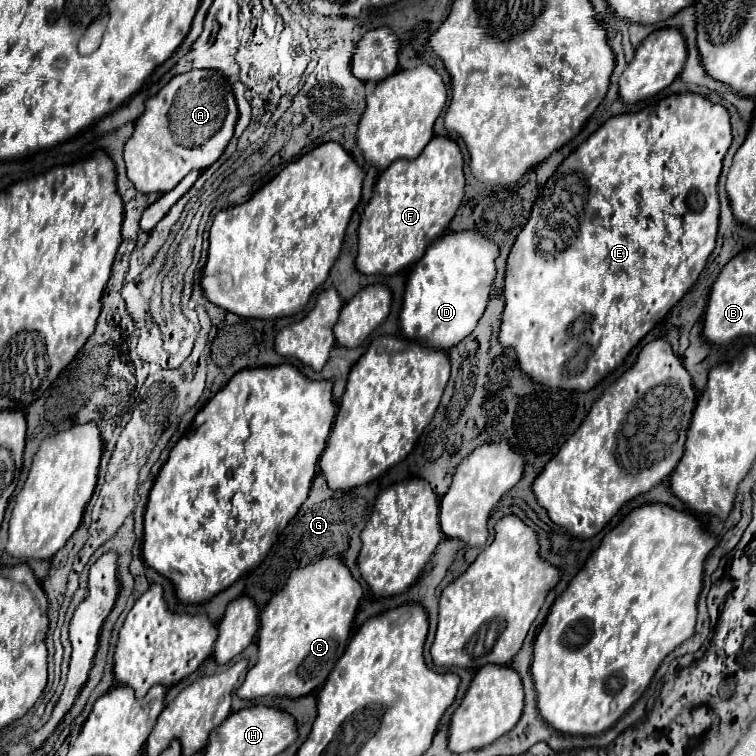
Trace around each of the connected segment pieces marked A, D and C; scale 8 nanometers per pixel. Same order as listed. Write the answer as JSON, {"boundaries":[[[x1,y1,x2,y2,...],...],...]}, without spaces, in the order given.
{"boundaries":[[[193,69,173,77,157,95,145,101,143,115,125,143,127,177,141,193,167,193,191,171,211,167,233,137,239,109,231,83,211,69]],[[477,229,445,233,429,245,423,259,419,259,409,275,403,309,401,329,409,339,419,339,435,349,451,349,465,339,481,319,493,279,497,275,497,243,481,235]],[[339,555,291,571,287,585,269,599,261,613,259,659,247,671,237,695,241,699,265,695,295,699,315,693,347,647,361,595,363,587,351,577]]]}

